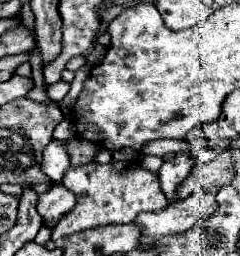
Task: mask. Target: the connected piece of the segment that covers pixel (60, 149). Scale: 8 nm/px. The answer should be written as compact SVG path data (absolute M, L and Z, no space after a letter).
M51 140L49 146L43 152L45 162L45 174L53 178L53 182L61 184L65 170L69 168L69 154L67 154L67 142L63 140Z

